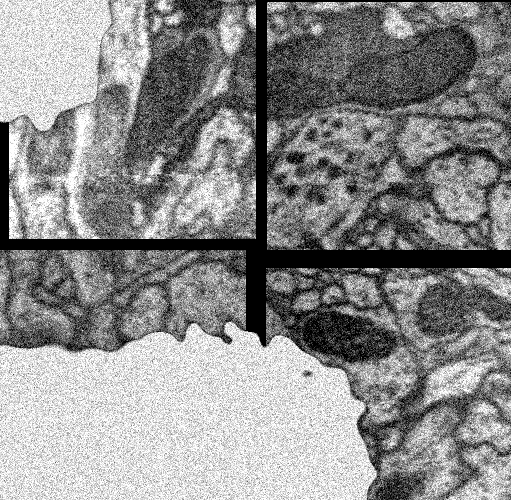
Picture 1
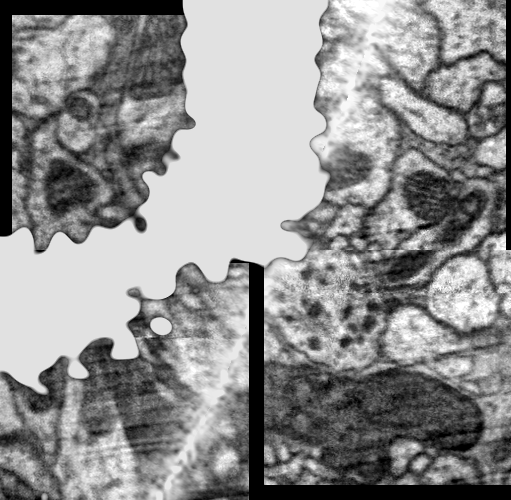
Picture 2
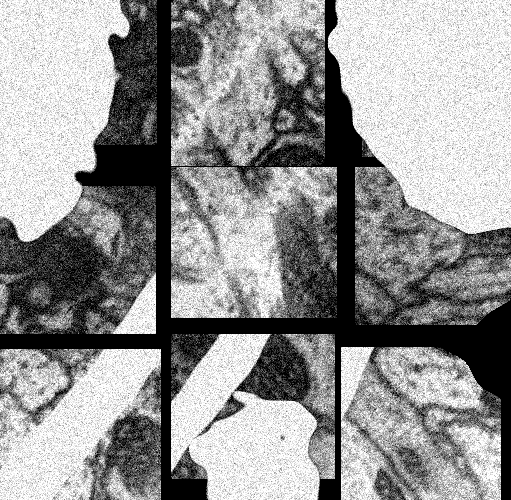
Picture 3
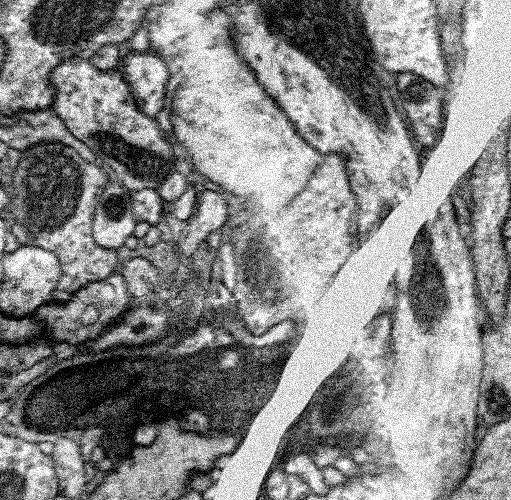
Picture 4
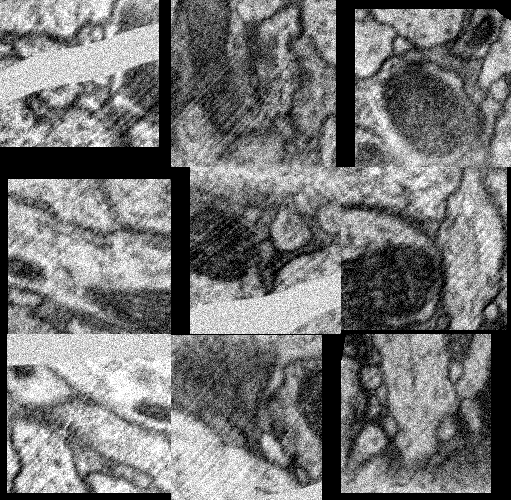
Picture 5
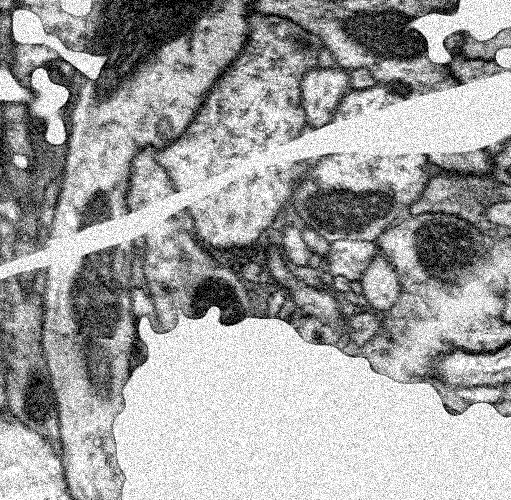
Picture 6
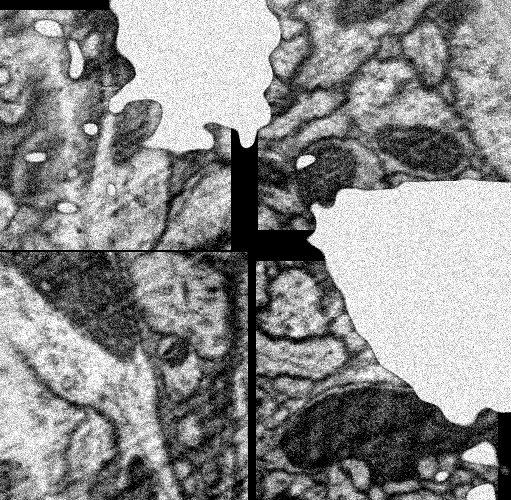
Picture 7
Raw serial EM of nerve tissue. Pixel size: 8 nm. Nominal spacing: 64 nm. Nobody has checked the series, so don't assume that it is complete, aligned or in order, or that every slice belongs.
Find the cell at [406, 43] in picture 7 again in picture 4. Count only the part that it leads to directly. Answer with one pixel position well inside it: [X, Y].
[146, 73]

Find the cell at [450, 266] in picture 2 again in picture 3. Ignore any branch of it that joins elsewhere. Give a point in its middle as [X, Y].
[33, 377]

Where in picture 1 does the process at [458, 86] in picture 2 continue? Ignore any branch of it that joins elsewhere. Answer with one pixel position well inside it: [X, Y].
[482, 424]

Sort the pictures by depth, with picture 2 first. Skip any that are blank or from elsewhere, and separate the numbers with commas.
2, 1, 7, 6, 4, 5, 3

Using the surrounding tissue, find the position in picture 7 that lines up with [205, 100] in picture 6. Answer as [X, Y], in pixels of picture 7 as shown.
[27, 365]

